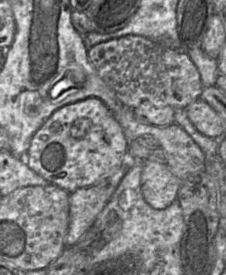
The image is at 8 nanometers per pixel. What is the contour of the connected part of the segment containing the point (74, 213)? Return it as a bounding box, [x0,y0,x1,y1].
[65,165,129,247]

